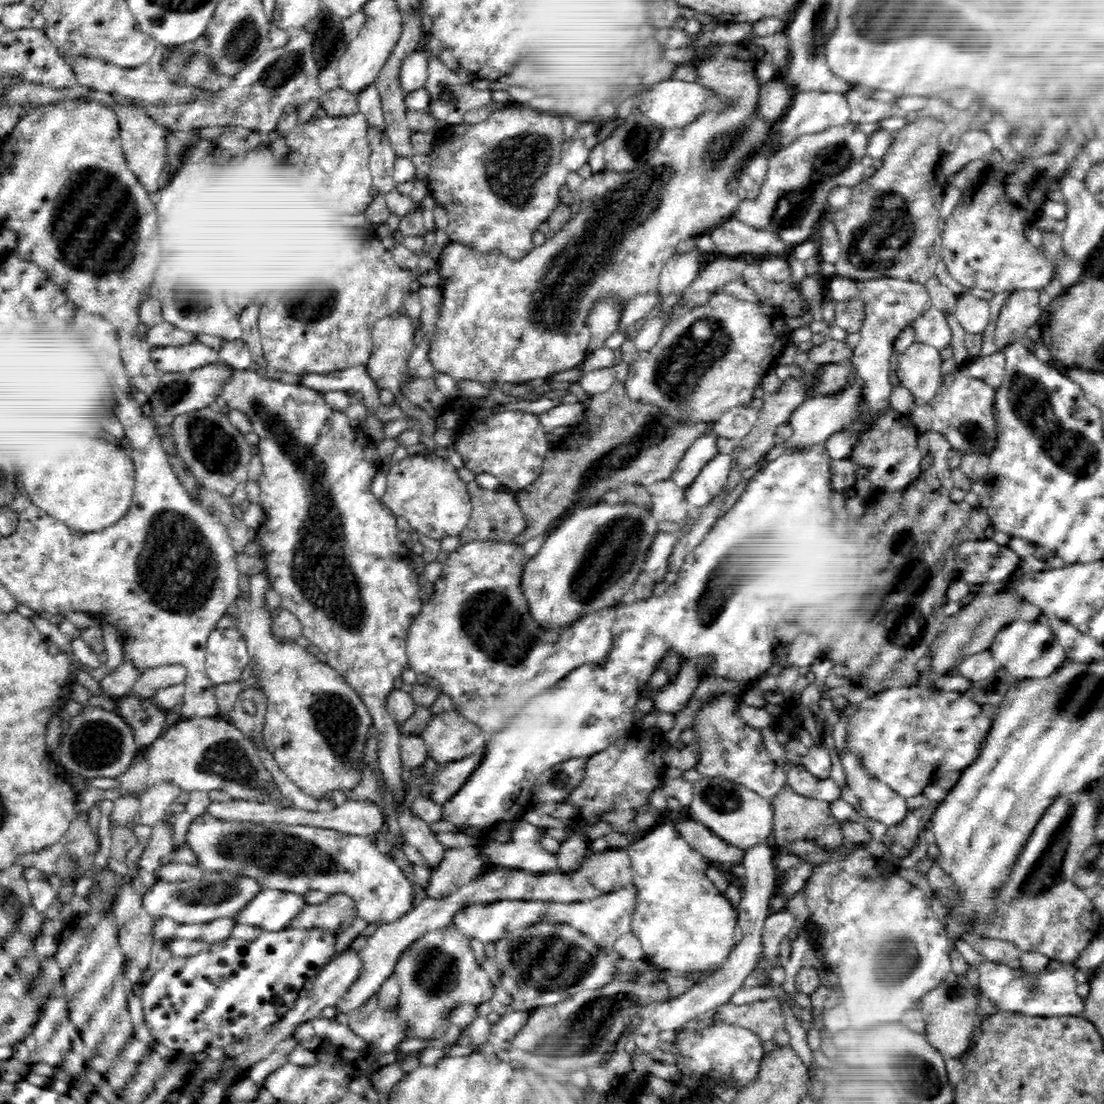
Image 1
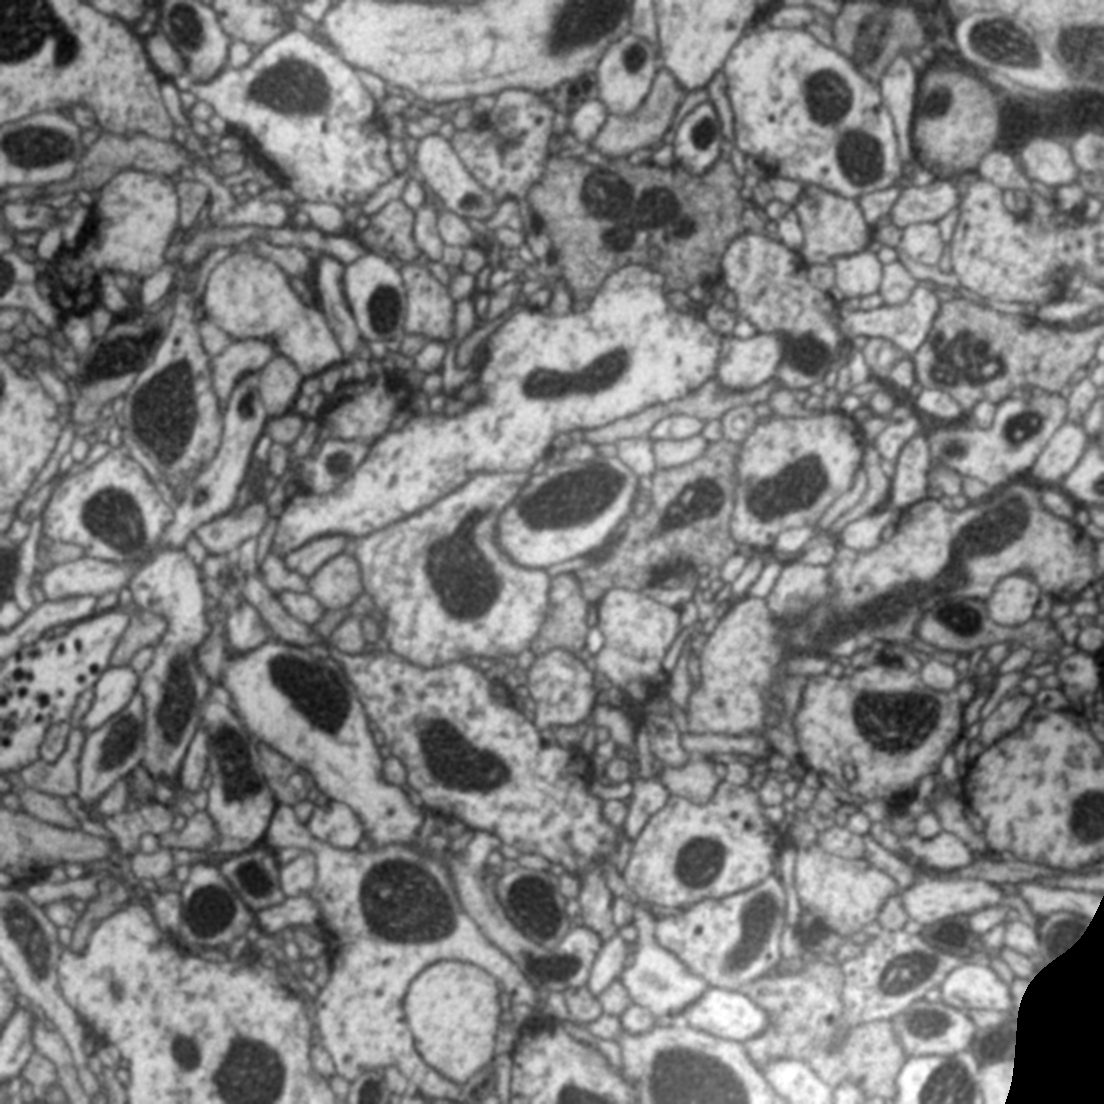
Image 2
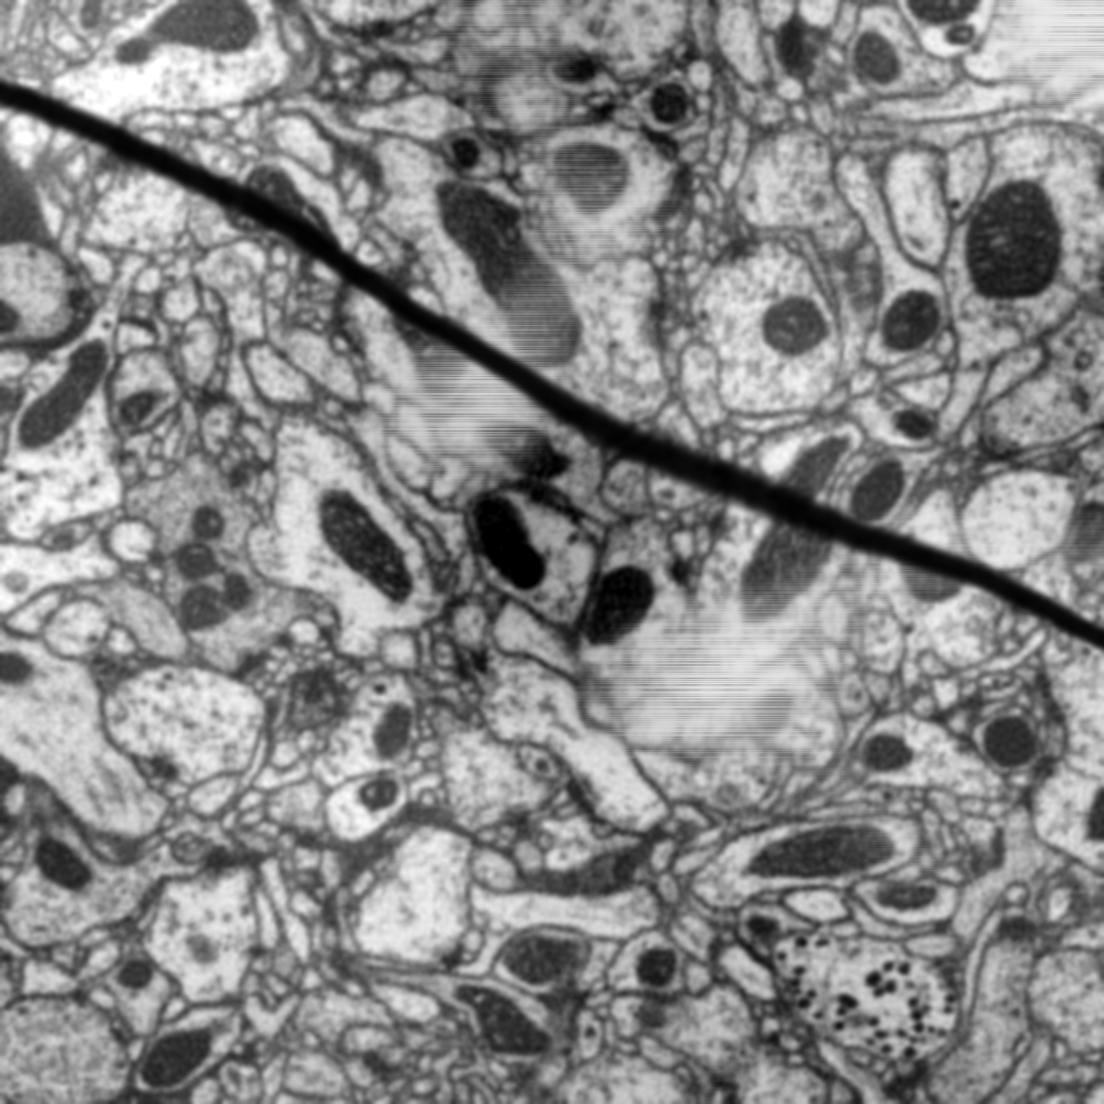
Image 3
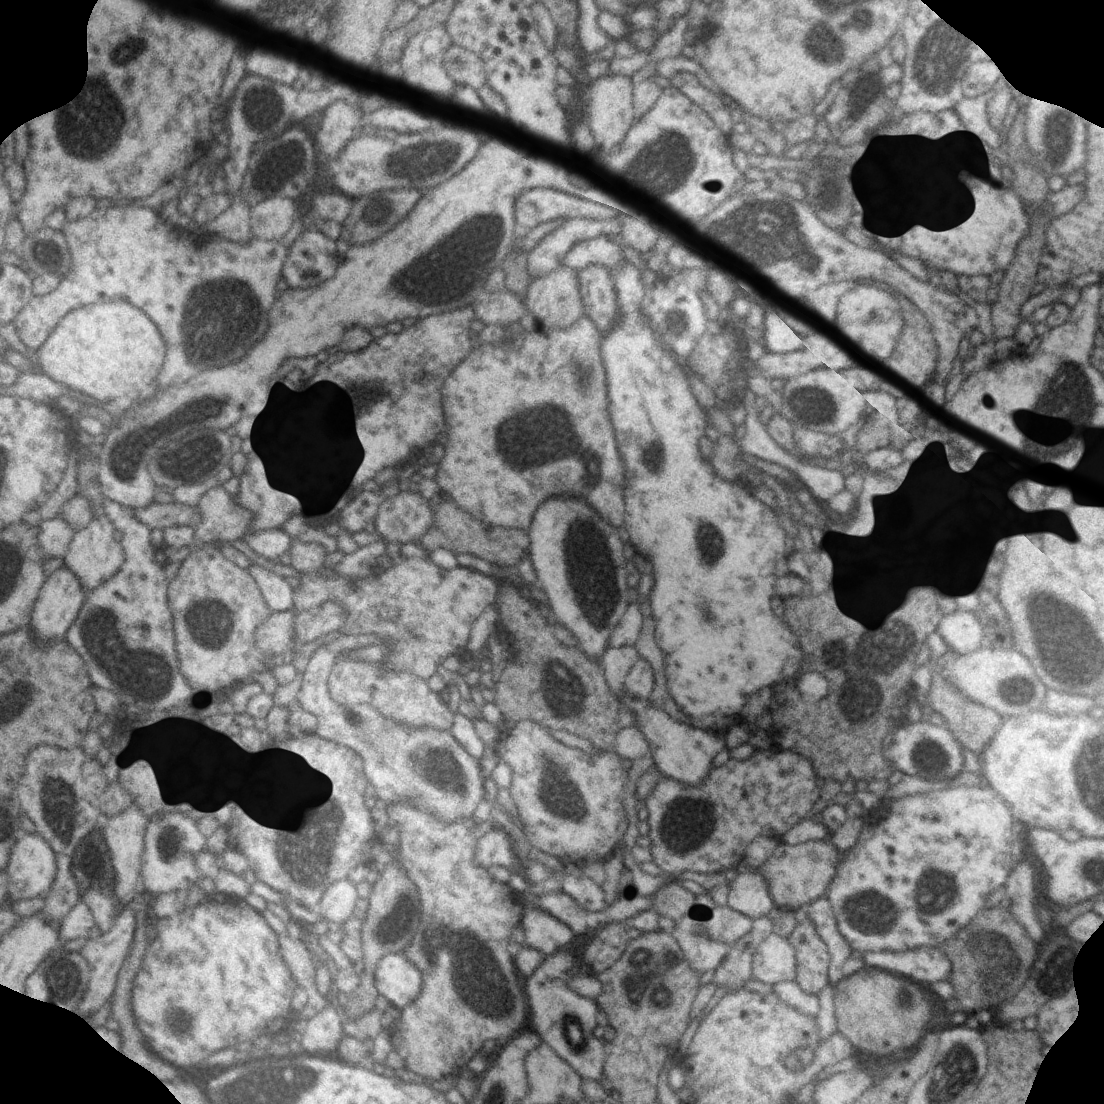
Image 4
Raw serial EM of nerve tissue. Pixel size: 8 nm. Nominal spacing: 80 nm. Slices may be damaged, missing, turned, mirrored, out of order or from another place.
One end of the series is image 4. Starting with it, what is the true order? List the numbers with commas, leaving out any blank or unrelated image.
4, 2, 1, 3

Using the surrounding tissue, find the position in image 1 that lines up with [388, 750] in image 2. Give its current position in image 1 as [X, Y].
[310, 635]

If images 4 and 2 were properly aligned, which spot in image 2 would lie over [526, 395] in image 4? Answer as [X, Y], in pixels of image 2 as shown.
[423, 592]

